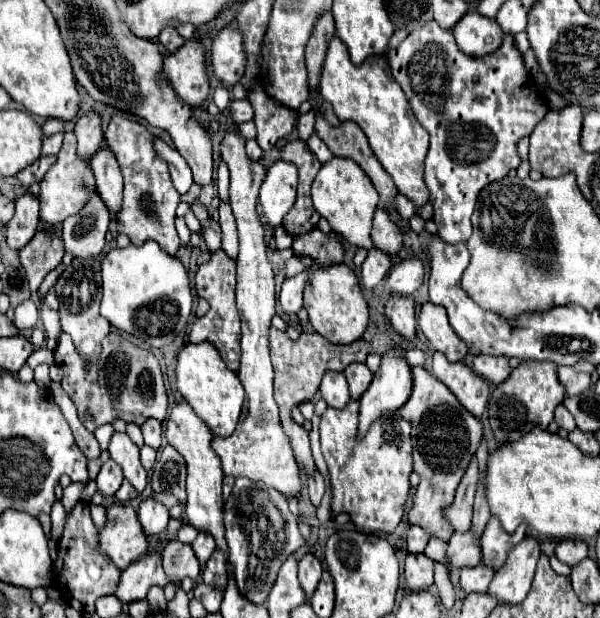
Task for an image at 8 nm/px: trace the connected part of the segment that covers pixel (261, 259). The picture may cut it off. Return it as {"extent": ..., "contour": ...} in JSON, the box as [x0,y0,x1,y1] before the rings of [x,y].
{"extent":[211,127,301,495],"contour":[[[235,127],[227,129],[227,137],[221,143],[221,157],[229,167],[231,185],[229,201],[239,231],[239,257],[237,257],[237,309],[241,315],[241,367],[237,371],[245,387],[245,405],[239,423],[229,437],[213,437],[211,447],[219,455],[223,473],[231,477],[247,477],[251,481],[261,481],[285,495],[299,493],[301,479],[299,467],[291,449],[289,439],[283,433],[279,407],[273,399],[273,367],[269,359],[269,327],[275,315],[275,283],[273,267],[267,255],[267,245],[263,241],[263,225],[257,215],[257,191],[265,179],[265,167],[259,161],[251,161],[245,155],[245,141],[235,133]]]}

